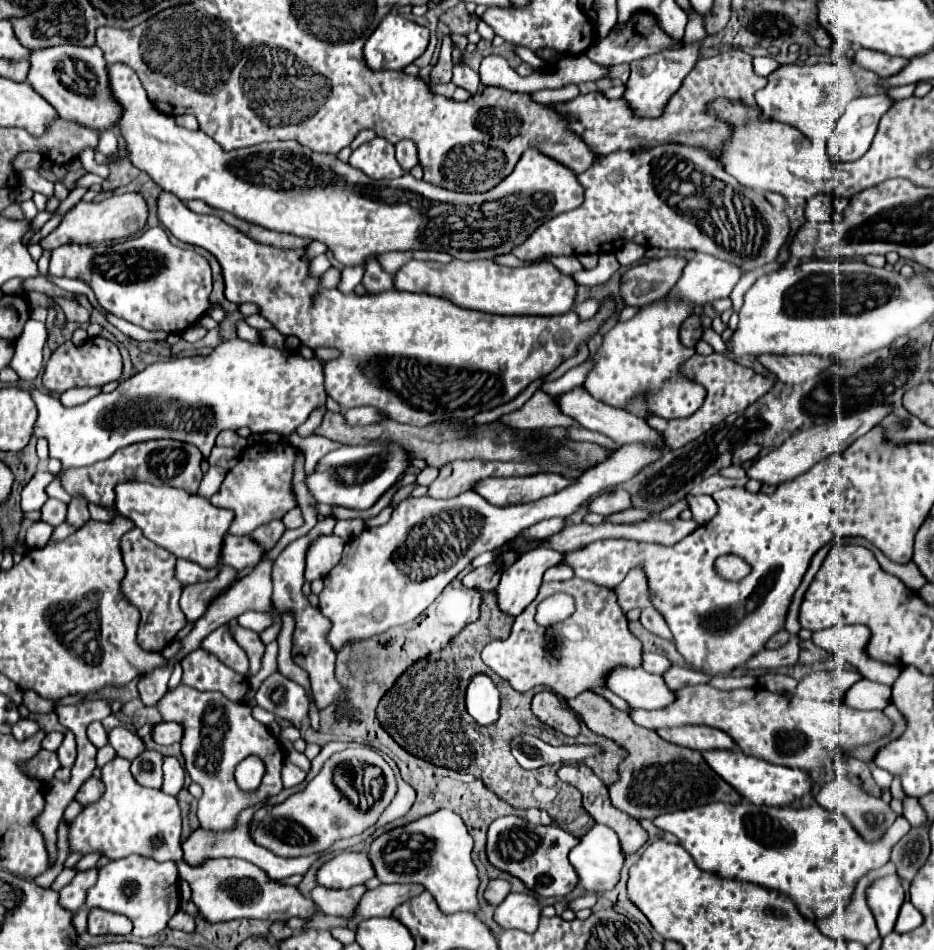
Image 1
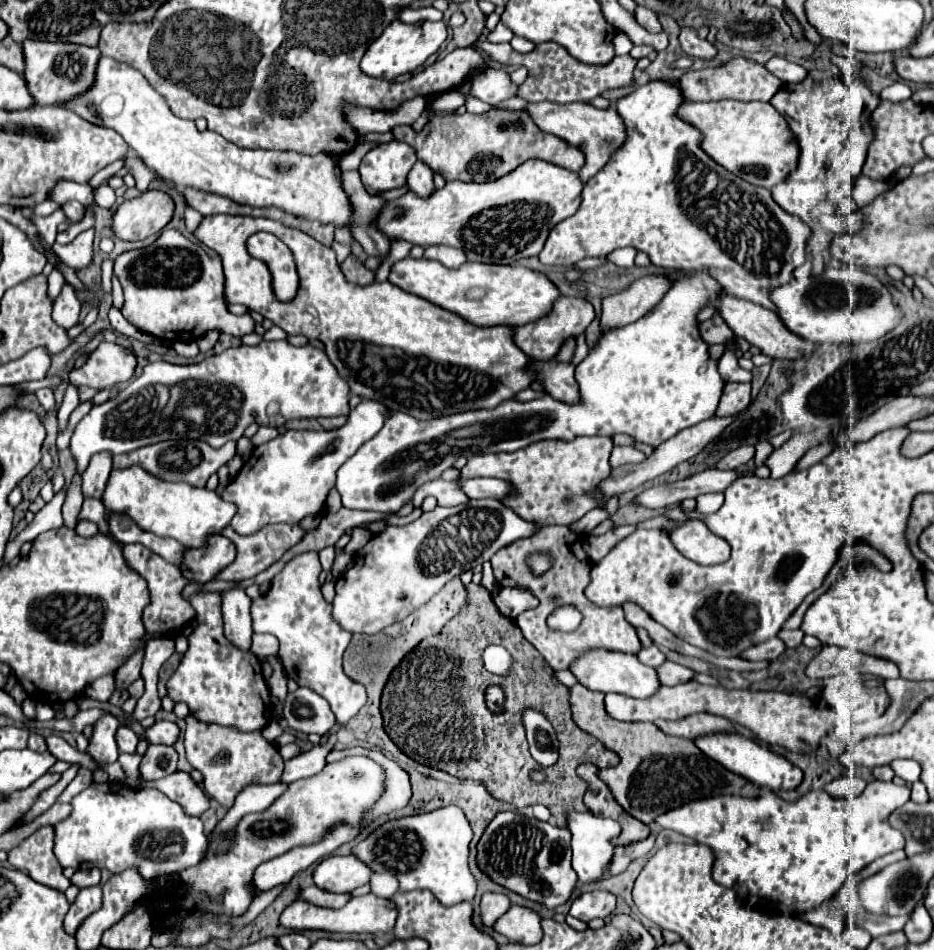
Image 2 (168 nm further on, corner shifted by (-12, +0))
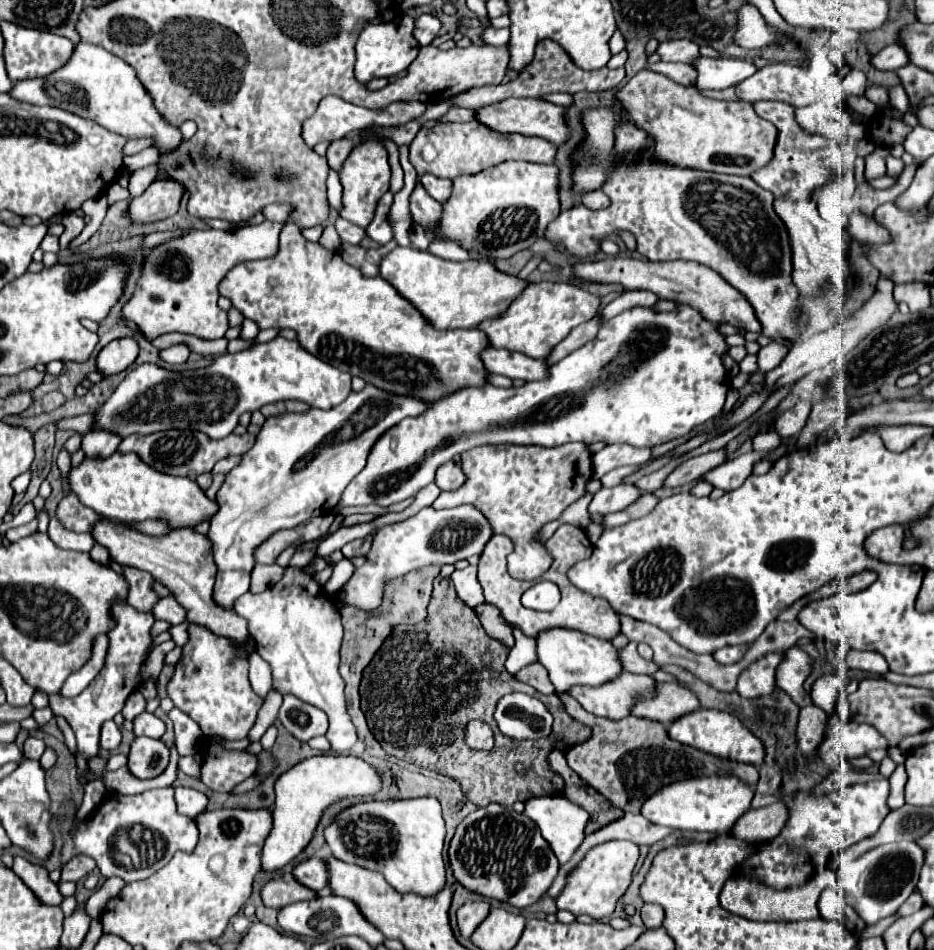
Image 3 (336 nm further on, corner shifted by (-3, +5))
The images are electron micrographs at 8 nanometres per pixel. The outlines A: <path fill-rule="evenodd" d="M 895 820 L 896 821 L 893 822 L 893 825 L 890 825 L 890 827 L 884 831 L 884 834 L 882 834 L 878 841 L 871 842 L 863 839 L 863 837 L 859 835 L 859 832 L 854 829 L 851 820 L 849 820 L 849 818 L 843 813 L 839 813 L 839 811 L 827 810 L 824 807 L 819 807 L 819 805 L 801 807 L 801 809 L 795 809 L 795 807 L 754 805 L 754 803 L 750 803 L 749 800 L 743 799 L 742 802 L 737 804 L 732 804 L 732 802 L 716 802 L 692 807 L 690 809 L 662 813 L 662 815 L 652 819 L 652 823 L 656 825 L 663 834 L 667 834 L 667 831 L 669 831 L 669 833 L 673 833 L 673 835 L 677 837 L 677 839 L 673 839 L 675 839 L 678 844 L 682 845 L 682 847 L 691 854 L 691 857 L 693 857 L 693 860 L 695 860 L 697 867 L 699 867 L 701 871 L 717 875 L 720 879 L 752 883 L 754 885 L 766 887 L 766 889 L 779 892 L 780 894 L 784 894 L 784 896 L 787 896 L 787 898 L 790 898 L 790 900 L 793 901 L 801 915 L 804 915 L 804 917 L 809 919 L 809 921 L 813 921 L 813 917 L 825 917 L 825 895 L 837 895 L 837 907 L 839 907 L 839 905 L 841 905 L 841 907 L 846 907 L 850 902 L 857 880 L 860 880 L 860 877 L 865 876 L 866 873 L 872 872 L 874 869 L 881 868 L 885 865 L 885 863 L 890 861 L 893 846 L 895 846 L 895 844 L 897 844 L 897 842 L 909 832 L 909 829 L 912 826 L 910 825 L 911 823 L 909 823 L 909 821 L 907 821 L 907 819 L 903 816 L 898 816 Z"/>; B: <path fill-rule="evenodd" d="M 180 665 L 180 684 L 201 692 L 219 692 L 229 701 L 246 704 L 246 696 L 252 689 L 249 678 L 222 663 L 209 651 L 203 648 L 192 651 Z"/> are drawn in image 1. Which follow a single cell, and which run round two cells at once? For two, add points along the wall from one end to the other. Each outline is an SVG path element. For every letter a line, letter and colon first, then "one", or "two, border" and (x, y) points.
A: one
B: one

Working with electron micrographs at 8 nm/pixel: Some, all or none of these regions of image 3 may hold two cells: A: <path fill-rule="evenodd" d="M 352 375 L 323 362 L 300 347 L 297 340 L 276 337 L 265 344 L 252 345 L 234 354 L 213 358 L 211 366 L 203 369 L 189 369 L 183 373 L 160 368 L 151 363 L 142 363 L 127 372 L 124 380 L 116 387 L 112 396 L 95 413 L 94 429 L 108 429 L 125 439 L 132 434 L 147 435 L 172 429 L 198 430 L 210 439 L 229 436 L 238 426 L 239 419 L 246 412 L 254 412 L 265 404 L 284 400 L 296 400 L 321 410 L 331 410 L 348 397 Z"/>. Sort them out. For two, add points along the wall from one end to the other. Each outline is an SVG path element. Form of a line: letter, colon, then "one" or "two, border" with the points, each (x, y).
A: one

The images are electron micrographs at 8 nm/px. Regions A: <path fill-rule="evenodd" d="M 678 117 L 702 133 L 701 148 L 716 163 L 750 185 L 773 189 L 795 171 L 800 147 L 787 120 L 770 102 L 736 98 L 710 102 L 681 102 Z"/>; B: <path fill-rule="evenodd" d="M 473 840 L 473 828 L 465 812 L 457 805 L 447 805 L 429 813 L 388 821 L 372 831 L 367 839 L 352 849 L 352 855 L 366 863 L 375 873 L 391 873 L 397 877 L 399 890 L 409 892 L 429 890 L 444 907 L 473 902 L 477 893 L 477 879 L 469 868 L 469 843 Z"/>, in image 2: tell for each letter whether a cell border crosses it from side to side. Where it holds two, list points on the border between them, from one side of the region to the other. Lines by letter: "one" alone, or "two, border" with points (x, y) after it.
A: one
B: one

